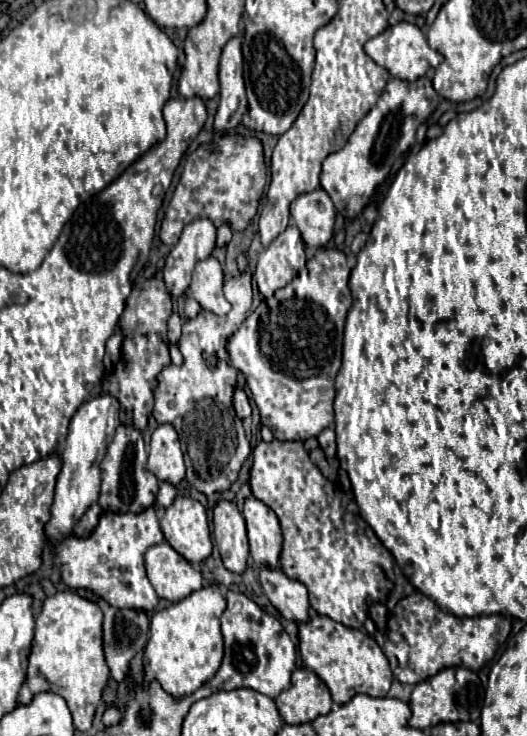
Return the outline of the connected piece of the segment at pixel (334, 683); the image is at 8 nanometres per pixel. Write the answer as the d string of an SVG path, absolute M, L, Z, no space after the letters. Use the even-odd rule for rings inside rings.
M313 615L309 623L299 625L299 653L305 667L315 671L325 681L337 705L351 701L357 693L385 697L391 689L393 673L377 641L363 631L339 625L329 617Z

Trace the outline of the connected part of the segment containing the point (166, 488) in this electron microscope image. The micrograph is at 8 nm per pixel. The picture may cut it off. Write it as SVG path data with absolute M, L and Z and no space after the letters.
M161 483L159 493L157 493L157 507L167 509L167 507L173 503L175 495L177 495L177 489L175 489L171 483Z

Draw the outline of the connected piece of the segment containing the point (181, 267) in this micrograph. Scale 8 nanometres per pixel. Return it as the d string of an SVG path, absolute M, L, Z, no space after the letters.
M207 217L195 219L183 229L163 267L163 277L171 295L181 295L187 291L195 263L211 255L211 251L215 249L215 241L217 229L213 221L207 221Z

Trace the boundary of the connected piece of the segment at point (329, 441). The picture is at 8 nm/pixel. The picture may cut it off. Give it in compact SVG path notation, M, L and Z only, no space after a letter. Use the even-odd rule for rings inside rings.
M323 429L317 437L319 447L325 451L327 457L335 457L335 431L333 429Z

